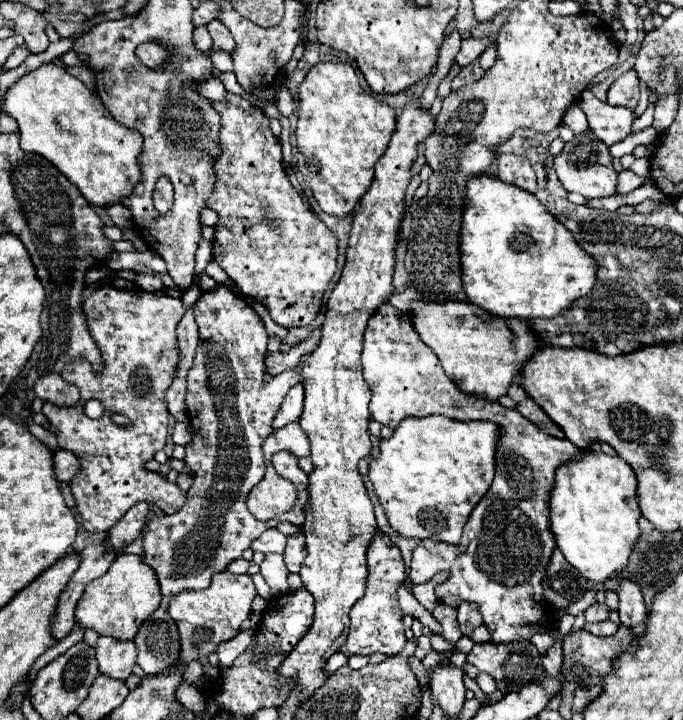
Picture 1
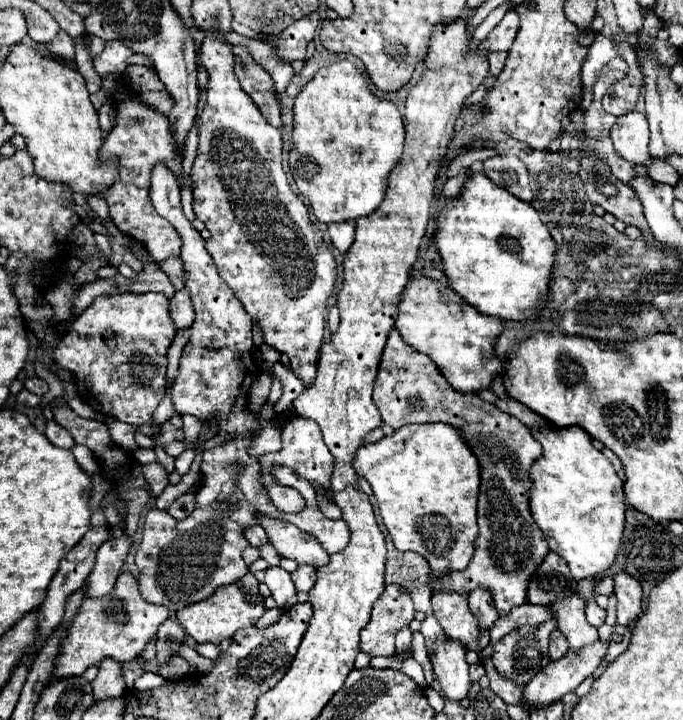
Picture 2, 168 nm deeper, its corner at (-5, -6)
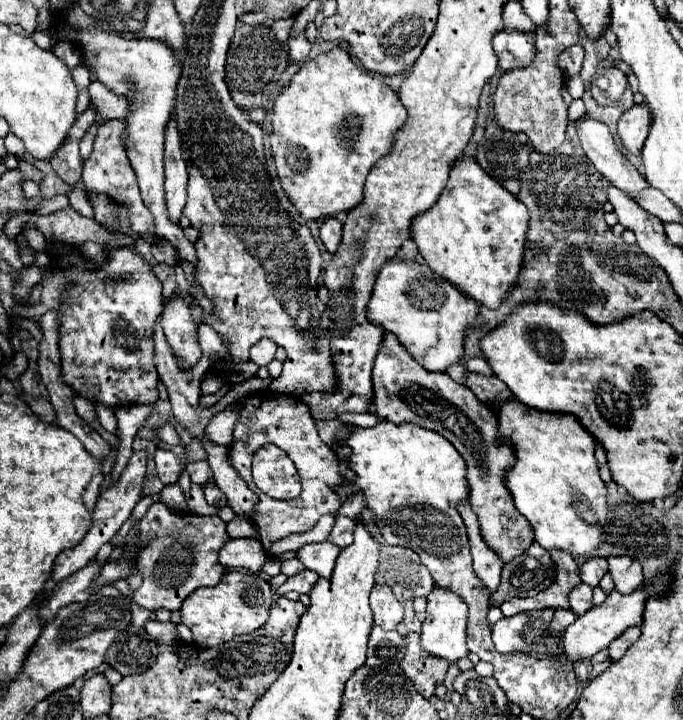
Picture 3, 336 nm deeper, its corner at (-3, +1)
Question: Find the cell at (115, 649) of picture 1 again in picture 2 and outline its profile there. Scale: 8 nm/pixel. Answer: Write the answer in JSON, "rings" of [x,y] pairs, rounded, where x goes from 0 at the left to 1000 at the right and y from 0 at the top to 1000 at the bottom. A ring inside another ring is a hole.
{"rings":[[[165,917],[148,919],[145,922],[145,936],[133,947],[133,953],[136,953],[136,969],[139,969],[139,975],[180,967],[183,958],[186,958],[186,953],[183,953],[183,944],[180,944],[177,919],[165,919]]]}

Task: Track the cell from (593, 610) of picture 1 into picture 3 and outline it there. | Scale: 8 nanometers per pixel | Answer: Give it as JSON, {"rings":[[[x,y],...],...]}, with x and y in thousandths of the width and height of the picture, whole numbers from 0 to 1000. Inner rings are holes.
{"rings":[[[851,810],[842,821],[836,821],[833,826],[833,838],[836,838],[836,846],[845,851],[845,854],[857,854],[865,843],[868,843],[868,818],[857,810]]]}

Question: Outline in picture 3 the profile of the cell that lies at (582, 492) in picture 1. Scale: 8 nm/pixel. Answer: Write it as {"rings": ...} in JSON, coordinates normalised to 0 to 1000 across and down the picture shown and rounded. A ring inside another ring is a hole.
{"rings":[[[731,554],[722,560],[731,582],[731,604],[751,610],[757,624],[757,640],[742,657],[742,679],[751,688],[754,704],[772,718],[783,738],[783,751],[801,765],[818,763],[839,774],[865,774],[877,763],[883,746],[883,729],[889,726],[889,674],[877,663],[877,646],[871,638],[871,607],[854,596],[842,576],[804,574],[772,565],[757,554]]]}

